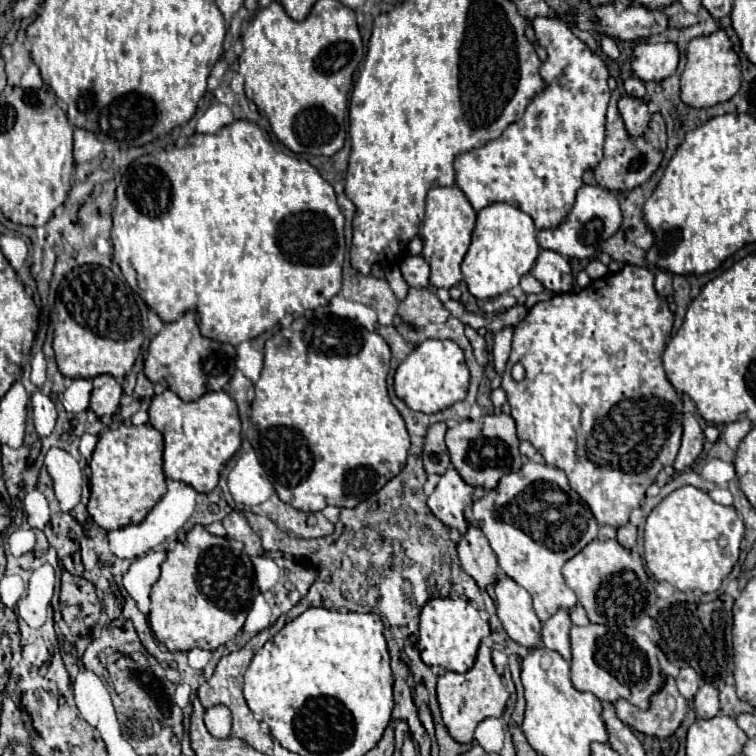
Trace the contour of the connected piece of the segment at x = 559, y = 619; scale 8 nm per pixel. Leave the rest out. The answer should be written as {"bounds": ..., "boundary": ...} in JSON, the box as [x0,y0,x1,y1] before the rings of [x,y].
{"bounds":[542,609,572,661],"boundary":[[[566,609],[556,611],[542,625],[542,643],[548,649],[556,649],[566,661],[570,661],[570,657],[572,657],[572,653],[570,653],[570,637],[568,637],[570,627],[572,627],[572,621],[570,621],[570,615],[568,615]]]}

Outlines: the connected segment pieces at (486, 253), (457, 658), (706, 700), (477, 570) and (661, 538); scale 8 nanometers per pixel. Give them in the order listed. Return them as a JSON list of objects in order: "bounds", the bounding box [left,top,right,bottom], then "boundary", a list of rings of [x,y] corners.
[{"bounds":[462,203,540,299],"boundary":[[[492,203],[480,209],[470,249],[462,261],[462,275],[468,291],[476,299],[492,299],[510,291],[520,283],[522,275],[530,273],[538,253],[540,245],[536,241],[536,227],[530,215],[508,203]]]},{"bounds":[418,597,490,673],"boundary":[[[458,597],[458,599],[430,599],[420,613],[420,639],[418,649],[422,655],[422,661],[430,667],[440,667],[446,671],[464,673],[474,665],[476,651],[480,645],[480,639],[490,635],[490,627],[486,621],[480,619],[478,609],[472,607],[470,601]]]},{"bounds":[694,683,720,719],"boundary":[[[704,683],[696,697],[694,697],[694,709],[698,713],[698,717],[710,719],[716,717],[720,713],[720,705],[718,705],[718,689],[712,683]]]},{"bounds":[456,523,500,589],"boundary":[[[468,523],[466,533],[462,533],[460,543],[456,545],[456,551],[462,569],[470,577],[474,577],[480,589],[488,589],[488,585],[494,585],[500,571],[498,561],[488,545],[488,539],[478,527]]]},{"bounds":[644,485,754,609],"boundary":[[[684,485],[684,487],[680,487],[680,489],[676,489],[676,491],[672,491],[668,497],[664,497],[654,509],[652,509],[652,513],[648,515],[648,519],[646,519],[646,527],[644,527],[644,559],[646,559],[646,566],[648,568],[648,571],[654,575],[654,578],[656,580],[656,585],[658,583],[668,583],[670,587],[672,587],[672,593],[668,593],[668,595],[664,595],[664,597],[660,597],[658,595],[658,591],[655,592],[657,595],[657,601],[656,605],[659,609],[665,609],[668,607],[668,605],[674,605],[674,603],[679,602],[710,602],[716,599],[720,593],[720,588],[722,585],[722,581],[728,577],[730,580],[738,579],[741,571],[742,566],[744,563],[744,560],[747,556],[747,553],[752,548],[752,545],[746,541],[746,523],[744,523],[744,513],[748,511],[748,509],[754,509],[754,507],[751,508],[748,507],[747,503],[744,503],[745,498],[739,497],[735,503],[735,509],[734,507],[726,507],[726,505],[718,505],[718,503],[714,503],[704,491],[700,491],[700,489],[696,489],[696,487],[692,487],[692,485]]]}]

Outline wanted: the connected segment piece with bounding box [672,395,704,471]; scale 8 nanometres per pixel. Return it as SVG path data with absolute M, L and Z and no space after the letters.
M687 395L682 396L682 402L684 435L682 435L682 447L678 451L678 457L676 457L674 465L672 465L676 471L682 471L684 467L692 465L696 461L696 457L702 453L702 447L704 447L704 433L700 429L700 423L696 421L696 414L692 411L696 410L696 406Z

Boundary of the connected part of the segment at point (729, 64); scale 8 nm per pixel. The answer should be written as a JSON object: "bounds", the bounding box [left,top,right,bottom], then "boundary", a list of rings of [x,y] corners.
{"bounds":[680,29,740,109],"boundary":[[[720,29],[706,37],[696,37],[688,43],[686,67],[680,77],[682,87],[682,101],[696,109],[706,109],[716,103],[728,101],[740,89],[740,59],[728,39],[726,31]]]}

